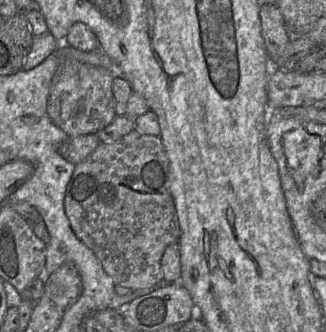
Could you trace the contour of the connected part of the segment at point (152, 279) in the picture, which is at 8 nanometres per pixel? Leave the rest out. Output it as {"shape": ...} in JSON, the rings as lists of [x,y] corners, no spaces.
{"shape":[[[134,129],[119,140],[100,142],[97,148],[84,161],[76,165],[66,188],[64,209],[75,236],[93,251],[104,271],[112,278],[115,285],[128,288],[132,292],[135,292],[141,289],[156,287],[164,282],[161,271],[161,258],[167,246],[178,242],[180,226],[175,204],[170,193],[169,160],[159,136],[142,134]]]}

